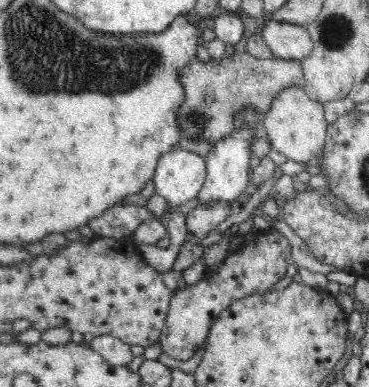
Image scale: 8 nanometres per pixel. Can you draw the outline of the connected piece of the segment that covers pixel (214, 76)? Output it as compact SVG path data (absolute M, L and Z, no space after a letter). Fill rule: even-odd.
M232 54L233 63L237 65L237 71L225 69L223 59L221 61L199 61L191 58L187 65L176 70L176 79L180 81L180 87L184 89L184 101L177 107L176 123L181 125L182 137L193 138L198 141L211 139L217 142L229 133L233 133L235 123L223 123L229 121L235 113L249 107L259 113L265 113L271 102L279 92L285 88L294 86L304 87L304 73L300 61L281 60L277 57L271 59L255 59L255 54L241 57L239 54ZM223 97L227 99L223 103Z

